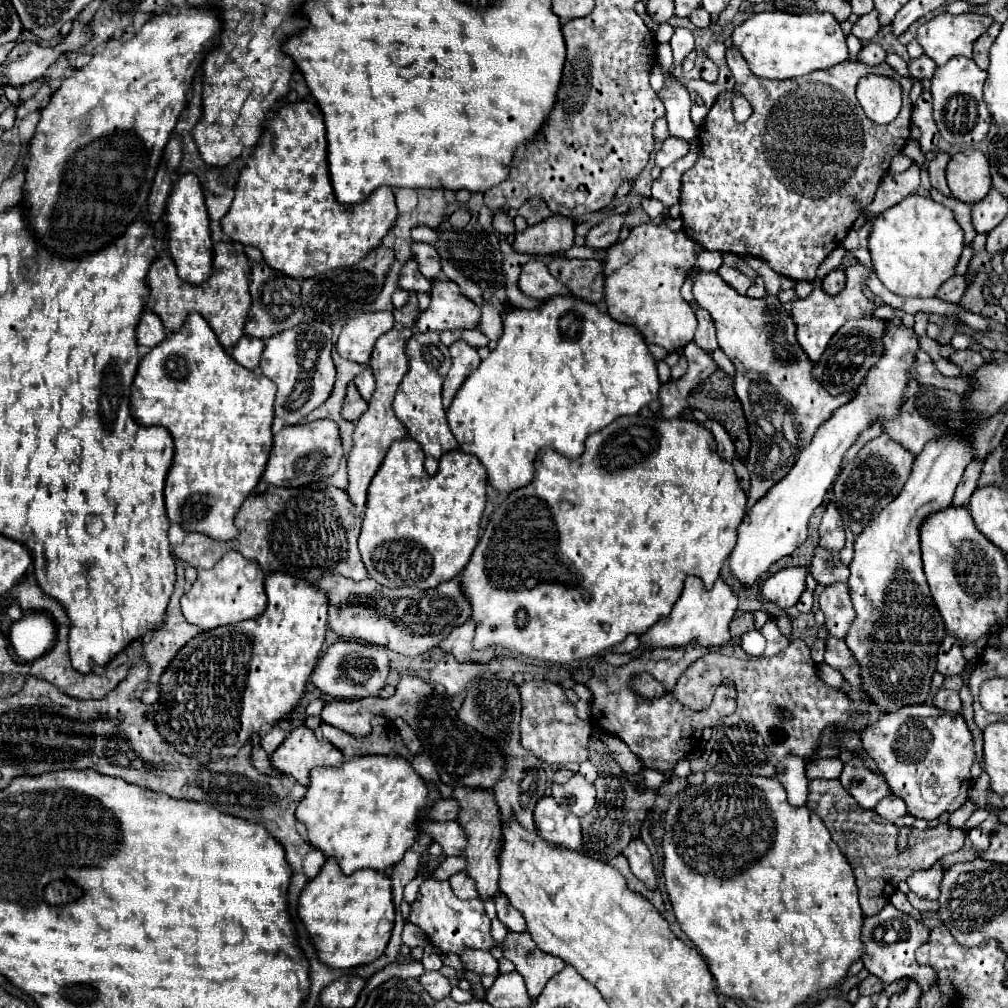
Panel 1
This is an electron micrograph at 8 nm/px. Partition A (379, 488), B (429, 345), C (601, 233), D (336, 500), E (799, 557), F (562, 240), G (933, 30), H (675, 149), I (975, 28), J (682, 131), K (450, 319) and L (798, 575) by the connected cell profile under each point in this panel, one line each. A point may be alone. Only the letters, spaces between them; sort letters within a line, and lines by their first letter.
A
B
C
D
E
F
G I
H
J
K
L

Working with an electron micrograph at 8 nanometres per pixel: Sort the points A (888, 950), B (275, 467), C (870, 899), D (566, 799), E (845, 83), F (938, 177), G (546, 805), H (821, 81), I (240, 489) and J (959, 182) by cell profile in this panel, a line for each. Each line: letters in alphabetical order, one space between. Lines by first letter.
A
B
C
D
E H
F
G
I
J

